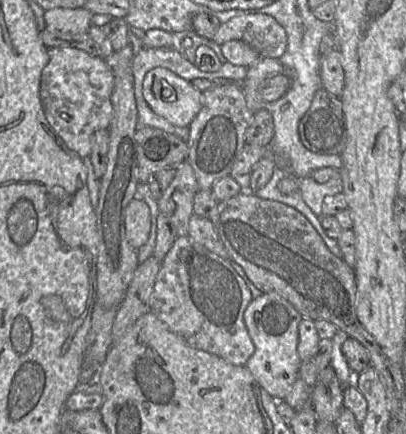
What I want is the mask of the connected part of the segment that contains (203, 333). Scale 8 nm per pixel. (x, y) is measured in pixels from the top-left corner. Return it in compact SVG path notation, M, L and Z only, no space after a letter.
M186 235L177 237L175 239L172 247L160 264L160 269L155 280L154 289L151 297L151 312L164 324L166 324L173 333L182 338L190 347L214 354L233 365L245 366L247 361L255 351L254 343L248 333L243 317L244 311L252 300L253 297L251 291L247 287L245 281L232 267L231 259L224 259L220 257L219 255L208 250L203 245L195 242L189 235Z

